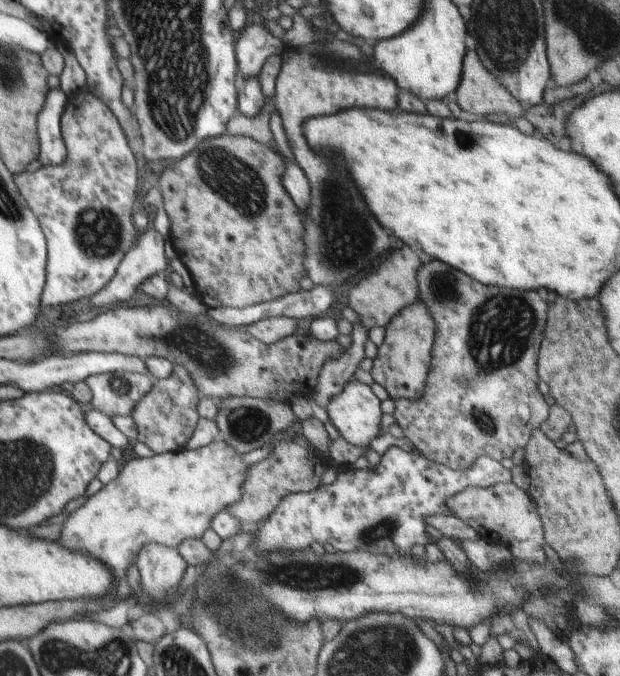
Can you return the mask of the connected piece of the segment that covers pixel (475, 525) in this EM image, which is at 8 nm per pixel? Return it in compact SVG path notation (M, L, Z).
M497 483L486 488L469 486L447 498L446 505L452 516L473 528L480 537L486 539L491 534L493 540L499 538L513 558L543 564L545 554L541 519L528 494L515 484Z

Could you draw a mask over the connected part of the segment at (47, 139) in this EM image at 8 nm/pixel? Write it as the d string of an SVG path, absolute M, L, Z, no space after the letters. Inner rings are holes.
M59 85L50 90L46 106L39 114L38 131L41 142L37 159L43 166L62 165L69 156L67 140L62 133L62 118L69 100L70 97Z

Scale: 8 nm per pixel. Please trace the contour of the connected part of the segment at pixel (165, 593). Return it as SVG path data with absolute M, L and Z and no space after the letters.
M155 542L147 544L137 556L140 588L143 588L149 600L159 598L159 602L163 602L179 586L181 578L187 572L187 565L179 548Z

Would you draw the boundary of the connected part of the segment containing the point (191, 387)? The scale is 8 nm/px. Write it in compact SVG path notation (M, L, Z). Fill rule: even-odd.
M183 364L174 366L173 374L168 379L156 379L151 392L137 404L132 417L138 426L138 441L144 443L155 455L168 452L179 452L187 448L191 436L197 430L201 417L197 412L197 405L202 393L193 374L189 374Z

